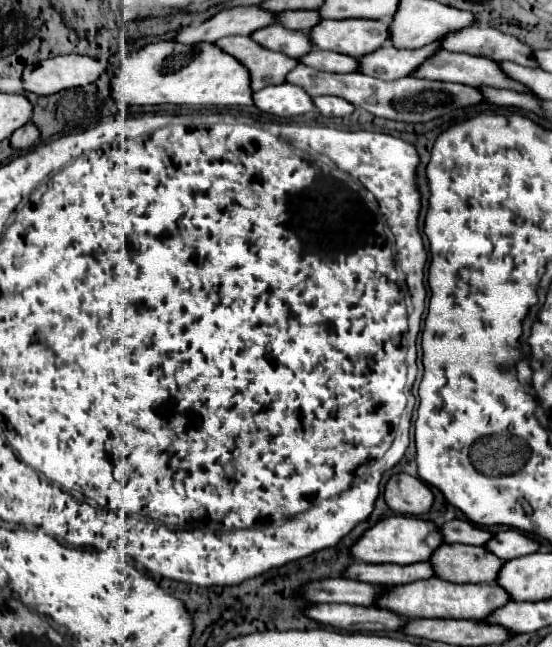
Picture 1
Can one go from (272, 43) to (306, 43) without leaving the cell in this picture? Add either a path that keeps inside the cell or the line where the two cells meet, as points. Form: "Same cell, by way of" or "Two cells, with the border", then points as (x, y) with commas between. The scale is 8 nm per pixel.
Same cell, by way of (289, 38)

